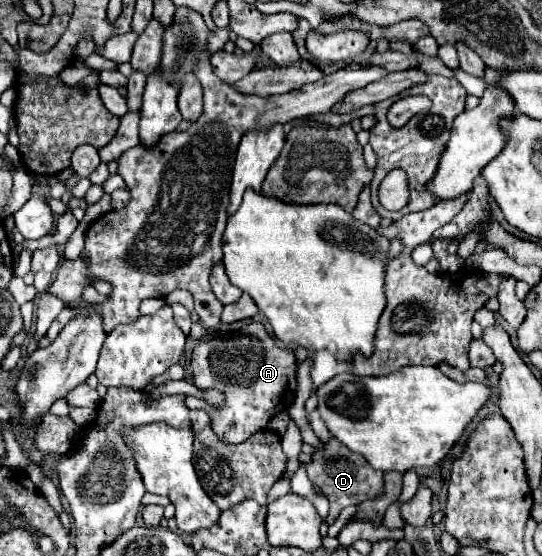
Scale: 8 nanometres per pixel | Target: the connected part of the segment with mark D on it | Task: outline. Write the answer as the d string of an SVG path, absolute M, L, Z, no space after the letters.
M331 439L331 441L325 445L323 453L315 451L311 463L307 463L305 469L307 469L309 479L323 489L325 497L327 497L329 503L331 503L329 519L327 519L329 525L335 523L335 519L339 517L339 513L341 513L347 505L359 505L359 503L365 501L365 499L375 499L375 497L381 497L381 495L383 495L383 473L381 473L381 471L375 471L373 467L369 467L369 463L367 463L361 455L349 451L349 449L347 449L341 441L337 441L337 439Z

